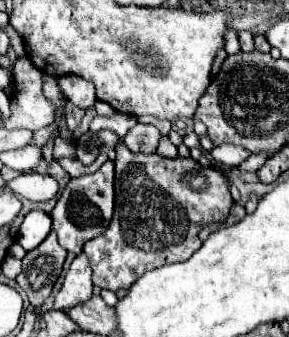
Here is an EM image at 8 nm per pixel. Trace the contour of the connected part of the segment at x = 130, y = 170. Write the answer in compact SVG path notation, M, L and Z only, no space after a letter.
M120 140L118 146L116 146L116 160L114 160L114 164L116 164L116 208L114 208L114 218L112 218L112 222L108 224L108 228L106 228L106 232L104 232L102 236L96 236L94 240L88 240L86 246L84 246L84 254L90 258L90 266L92 266L92 272L94 272L94 276L92 276L94 286L98 286L98 288L108 288L108 290L112 290L112 292L116 292L116 290L120 290L120 288L126 288L126 290L128 290L146 270L154 270L154 268L160 268L160 266L164 266L164 264L188 260L188 258L192 256L192 252L202 246L202 242L200 242L200 238L198 238L198 232L200 232L206 224L210 224L210 222L224 222L224 220L228 218L228 212L230 212L230 206L232 206L232 196L230 196L230 188L228 188L226 178L224 178L216 168L204 168L204 166L200 166L200 164L198 164L196 160L192 160L192 158L182 158L182 156L178 156L178 158L164 158L164 156L158 156L156 152L152 152L152 154L136 152L136 154L134 154L134 152Z

